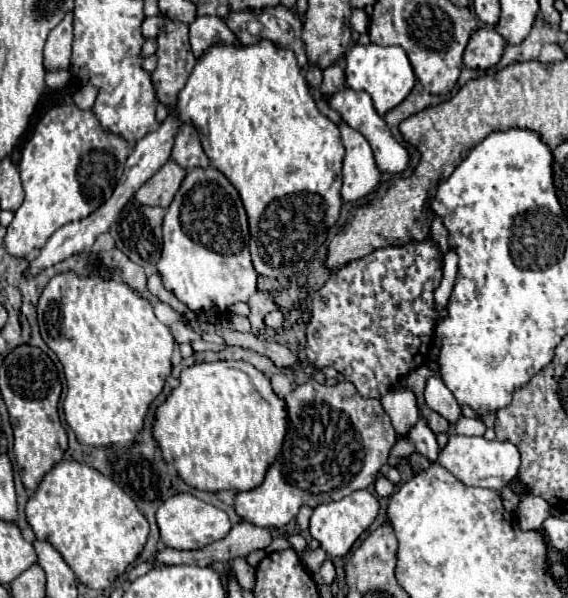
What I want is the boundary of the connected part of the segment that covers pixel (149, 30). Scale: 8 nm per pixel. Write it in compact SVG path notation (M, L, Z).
M149 17L143 21L141 27L143 27L143 39L151 39L163 29L163 19L161 17Z

